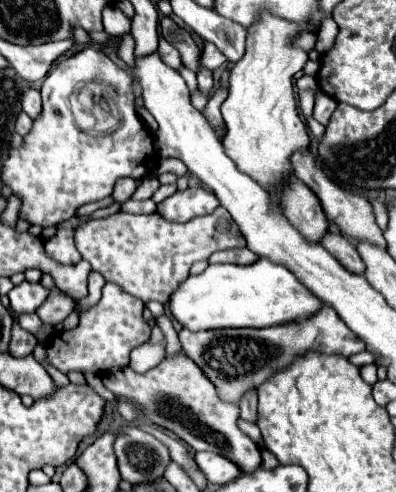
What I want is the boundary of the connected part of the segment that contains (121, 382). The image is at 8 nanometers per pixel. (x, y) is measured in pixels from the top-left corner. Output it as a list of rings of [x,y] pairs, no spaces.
[[[186,354],[166,358],[144,374],[136,374],[128,366],[108,370],[108,374],[102,374],[102,382],[116,396],[124,396],[126,400],[134,402],[150,422],[174,432],[194,450],[222,454],[230,462],[236,462],[242,474],[250,474],[260,468],[262,458],[258,446],[236,426],[240,416],[238,404],[222,402],[216,396],[214,386],[206,380],[202,370],[190,358],[186,358]]]

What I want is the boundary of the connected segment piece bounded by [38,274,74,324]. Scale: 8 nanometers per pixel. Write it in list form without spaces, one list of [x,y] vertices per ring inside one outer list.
[[[44,274],[40,282],[50,290],[50,296],[38,308],[38,316],[44,324],[60,324],[74,310],[74,300],[68,294],[60,292],[48,274]]]

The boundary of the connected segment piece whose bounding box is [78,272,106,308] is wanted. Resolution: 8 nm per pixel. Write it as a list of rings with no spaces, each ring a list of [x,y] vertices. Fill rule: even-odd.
[[[90,272],[90,278],[88,278],[88,296],[82,298],[82,300],[78,302],[78,306],[80,306],[80,308],[90,308],[90,306],[94,306],[94,304],[100,300],[100,290],[102,290],[104,284],[106,284],[104,276],[100,276],[100,274],[96,274],[96,272]]]

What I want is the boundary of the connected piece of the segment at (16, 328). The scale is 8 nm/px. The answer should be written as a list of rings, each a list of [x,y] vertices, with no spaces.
[[[14,315],[14,322],[11,330],[10,340],[10,354],[16,356],[16,358],[24,358],[28,354],[32,354],[32,350],[36,348],[38,340],[32,332],[26,332],[23,330],[17,322],[17,316]]]

